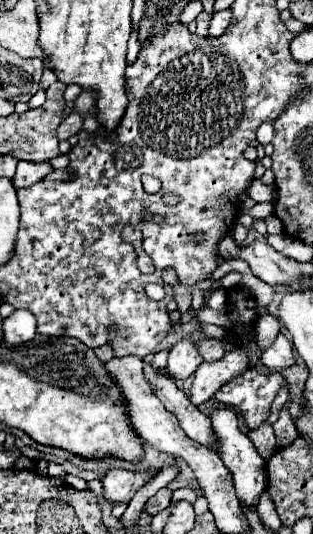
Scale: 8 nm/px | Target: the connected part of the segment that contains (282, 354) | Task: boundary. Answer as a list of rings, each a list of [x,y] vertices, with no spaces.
[[[280,333],[278,339],[272,343],[272,347],[262,353],[262,363],[268,369],[286,369],[286,367],[296,365],[294,355],[292,355],[292,345],[288,343],[284,333]]]

